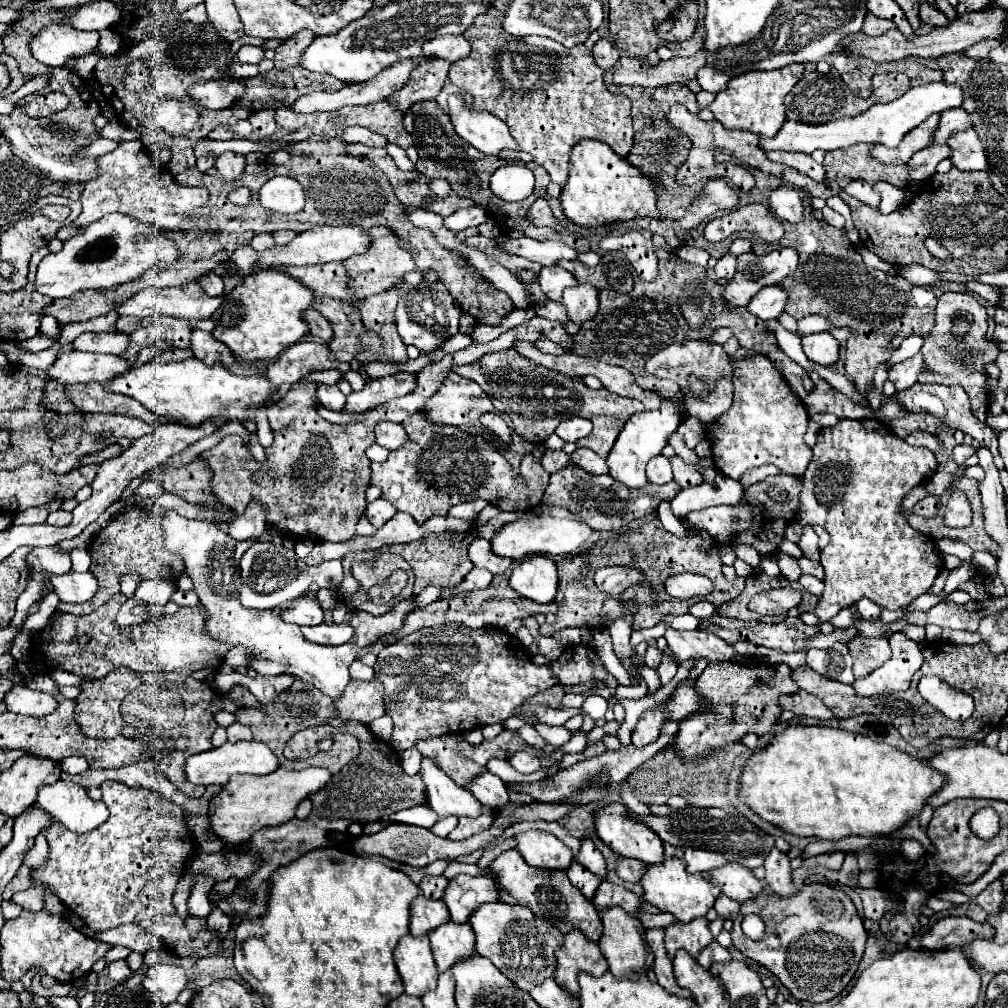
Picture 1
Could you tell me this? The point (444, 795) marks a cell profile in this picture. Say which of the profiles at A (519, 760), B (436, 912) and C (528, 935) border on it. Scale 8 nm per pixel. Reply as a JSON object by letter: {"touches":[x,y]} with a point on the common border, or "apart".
{"A":"apart","B":"apart","C":"apart"}

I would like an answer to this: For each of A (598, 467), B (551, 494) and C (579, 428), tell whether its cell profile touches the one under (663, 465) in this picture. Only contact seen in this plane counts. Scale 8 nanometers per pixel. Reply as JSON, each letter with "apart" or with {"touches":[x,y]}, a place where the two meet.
{"A":"apart","B":{"touches":[660,484]},"C":"apart"}

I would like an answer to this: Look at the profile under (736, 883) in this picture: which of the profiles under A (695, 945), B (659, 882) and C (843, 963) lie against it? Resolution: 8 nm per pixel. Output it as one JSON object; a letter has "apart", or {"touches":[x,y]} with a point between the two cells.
{"A":"apart","B":{"touches":[716,883]},"C":{"touches":[752,899]}}

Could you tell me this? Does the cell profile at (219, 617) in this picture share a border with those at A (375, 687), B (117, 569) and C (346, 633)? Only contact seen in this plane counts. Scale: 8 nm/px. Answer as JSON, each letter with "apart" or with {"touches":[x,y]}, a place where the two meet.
{"A":{"touches":[343,691]},"B":{"touches":[168,548]},"C":{"touches":[328,645]}}

